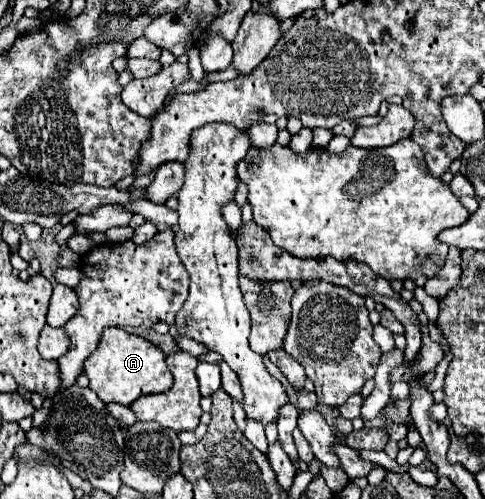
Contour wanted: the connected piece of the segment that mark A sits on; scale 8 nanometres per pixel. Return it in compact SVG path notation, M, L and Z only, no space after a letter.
M107 328L103 330L101 342L97 350L87 358L85 376L89 378L89 388L103 402L117 402L129 406L143 394L159 394L167 392L173 386L173 374L165 364L165 352L161 352L155 344L127 330Z

